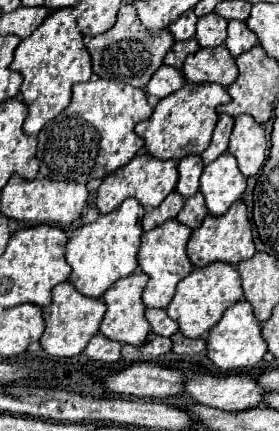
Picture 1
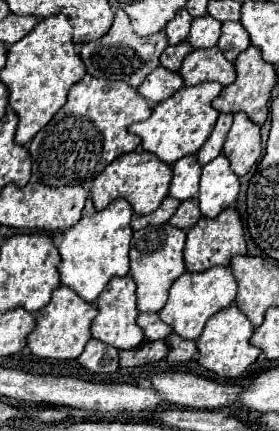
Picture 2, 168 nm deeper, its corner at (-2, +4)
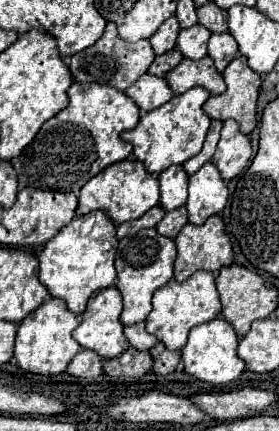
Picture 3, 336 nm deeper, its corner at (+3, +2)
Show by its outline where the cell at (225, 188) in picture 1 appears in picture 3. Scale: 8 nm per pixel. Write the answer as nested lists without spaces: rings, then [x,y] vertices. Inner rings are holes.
[[[204,164],[196,174],[190,176],[188,184],[188,222],[204,224],[210,216],[220,214],[228,200],[228,188],[218,174],[214,164]]]

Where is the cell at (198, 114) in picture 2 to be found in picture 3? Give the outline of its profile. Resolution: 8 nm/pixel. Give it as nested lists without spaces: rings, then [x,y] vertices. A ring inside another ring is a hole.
[[[192,88],[190,92],[184,92],[180,96],[174,96],[164,106],[144,114],[138,122],[138,126],[130,132],[122,132],[122,140],[130,142],[134,146],[132,154],[136,160],[140,160],[150,174],[160,174],[172,164],[184,164],[188,158],[196,156],[204,144],[210,118],[202,110],[202,104],[210,98],[210,94],[202,88]]]

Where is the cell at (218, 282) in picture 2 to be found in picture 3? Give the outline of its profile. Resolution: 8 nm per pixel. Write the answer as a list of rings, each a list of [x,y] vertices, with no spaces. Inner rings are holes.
[[[200,270],[184,282],[170,280],[166,286],[162,286],[154,292],[152,312],[146,318],[146,330],[150,334],[154,334],[160,342],[164,342],[164,346],[168,346],[168,350],[180,350],[180,348],[184,348],[184,344],[188,340],[190,328],[214,320],[220,314],[220,308],[222,306],[220,306],[220,298],[216,292],[214,276],[210,272]]]

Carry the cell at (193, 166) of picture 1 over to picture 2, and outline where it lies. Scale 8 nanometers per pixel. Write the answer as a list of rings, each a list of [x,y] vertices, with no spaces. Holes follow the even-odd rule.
[[[197,156],[177,160],[173,164],[173,182],[169,194],[175,196],[177,200],[195,198],[199,190],[199,176],[201,176],[201,164],[197,162]]]

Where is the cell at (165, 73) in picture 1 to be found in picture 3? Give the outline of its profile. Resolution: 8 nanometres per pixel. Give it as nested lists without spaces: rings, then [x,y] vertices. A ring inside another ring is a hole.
[[[144,74],[142,78],[138,78],[138,82],[134,82],[134,86],[130,86],[126,90],[126,94],[144,112],[150,112],[150,110],[166,104],[174,96],[170,86],[166,84],[166,80],[152,76],[152,74]]]

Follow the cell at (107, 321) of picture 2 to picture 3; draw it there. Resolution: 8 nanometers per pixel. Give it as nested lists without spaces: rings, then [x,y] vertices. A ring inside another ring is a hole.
[[[114,286],[100,290],[90,298],[78,328],[72,332],[74,340],[88,350],[94,350],[104,360],[120,356],[130,344],[120,322],[122,298]]]

